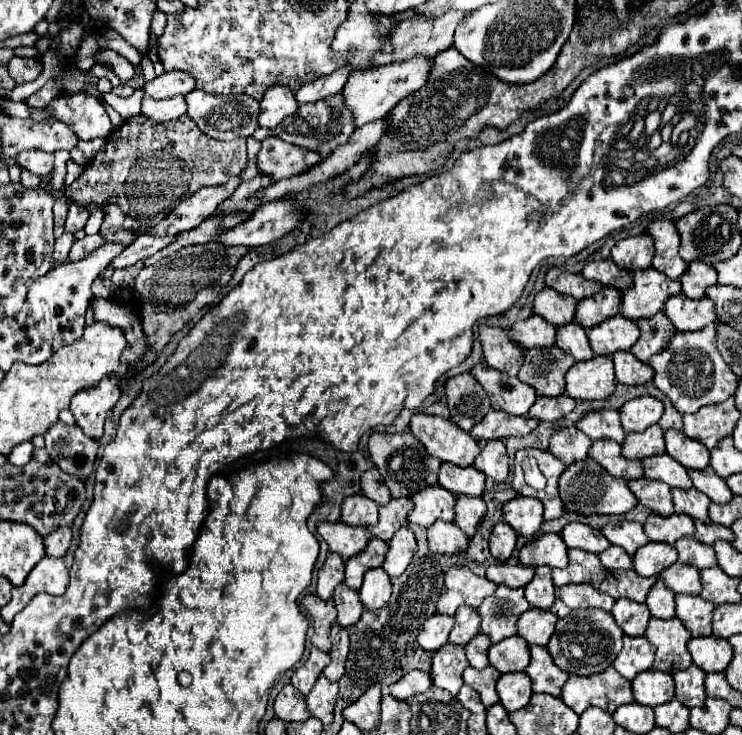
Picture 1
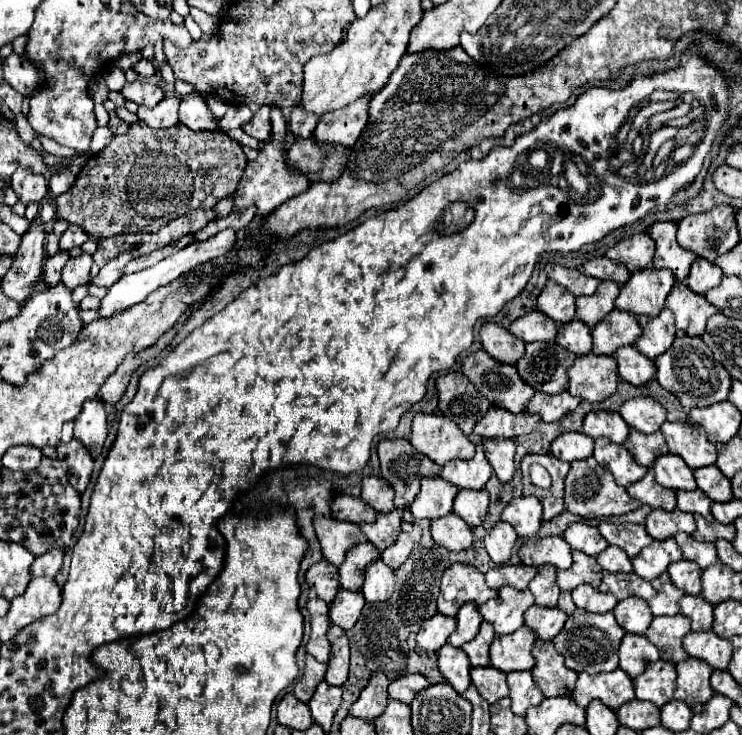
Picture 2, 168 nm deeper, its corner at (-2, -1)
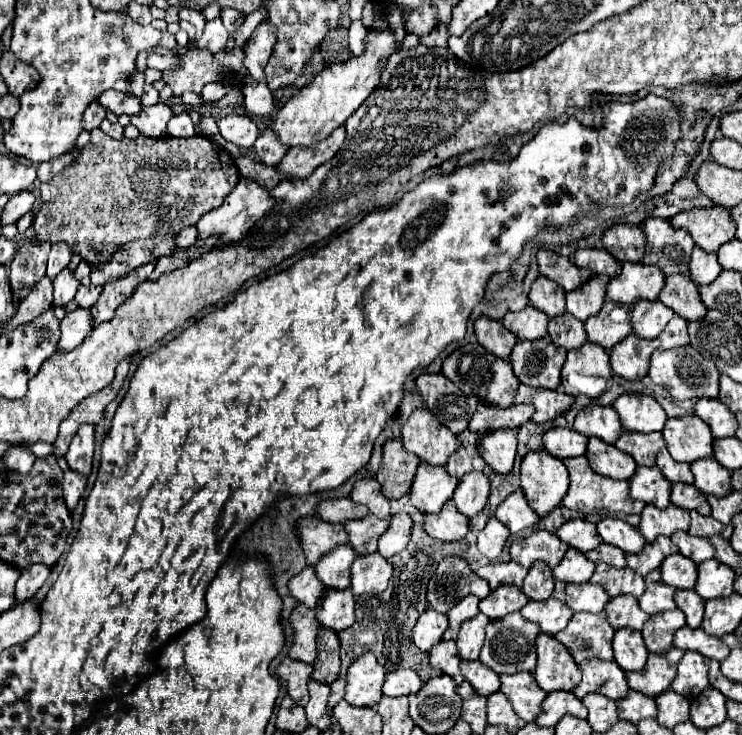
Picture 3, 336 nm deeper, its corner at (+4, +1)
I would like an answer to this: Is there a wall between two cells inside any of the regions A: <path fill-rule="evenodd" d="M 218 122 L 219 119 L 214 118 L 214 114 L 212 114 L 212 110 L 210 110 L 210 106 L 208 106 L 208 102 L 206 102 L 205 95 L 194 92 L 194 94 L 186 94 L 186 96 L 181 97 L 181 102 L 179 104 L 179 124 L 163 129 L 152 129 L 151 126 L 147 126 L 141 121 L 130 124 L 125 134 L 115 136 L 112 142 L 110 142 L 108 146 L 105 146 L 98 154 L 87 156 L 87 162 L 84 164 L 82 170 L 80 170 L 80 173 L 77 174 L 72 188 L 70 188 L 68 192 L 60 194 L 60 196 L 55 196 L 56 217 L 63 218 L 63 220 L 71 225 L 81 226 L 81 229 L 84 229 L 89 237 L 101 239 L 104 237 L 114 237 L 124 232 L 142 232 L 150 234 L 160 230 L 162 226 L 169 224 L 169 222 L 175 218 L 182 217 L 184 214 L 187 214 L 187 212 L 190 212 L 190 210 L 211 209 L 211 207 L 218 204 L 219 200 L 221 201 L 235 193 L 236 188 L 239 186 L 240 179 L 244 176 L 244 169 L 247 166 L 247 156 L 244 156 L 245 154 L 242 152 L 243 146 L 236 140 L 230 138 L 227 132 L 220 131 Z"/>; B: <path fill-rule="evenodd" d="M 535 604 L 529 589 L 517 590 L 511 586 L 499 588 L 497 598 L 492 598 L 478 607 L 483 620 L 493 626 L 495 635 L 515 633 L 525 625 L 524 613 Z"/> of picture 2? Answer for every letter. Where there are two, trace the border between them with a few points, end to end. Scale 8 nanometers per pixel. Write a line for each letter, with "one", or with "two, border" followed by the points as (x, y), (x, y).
A: two, border (179, 123), (183, 123), (189, 129), (219, 131)
B: one

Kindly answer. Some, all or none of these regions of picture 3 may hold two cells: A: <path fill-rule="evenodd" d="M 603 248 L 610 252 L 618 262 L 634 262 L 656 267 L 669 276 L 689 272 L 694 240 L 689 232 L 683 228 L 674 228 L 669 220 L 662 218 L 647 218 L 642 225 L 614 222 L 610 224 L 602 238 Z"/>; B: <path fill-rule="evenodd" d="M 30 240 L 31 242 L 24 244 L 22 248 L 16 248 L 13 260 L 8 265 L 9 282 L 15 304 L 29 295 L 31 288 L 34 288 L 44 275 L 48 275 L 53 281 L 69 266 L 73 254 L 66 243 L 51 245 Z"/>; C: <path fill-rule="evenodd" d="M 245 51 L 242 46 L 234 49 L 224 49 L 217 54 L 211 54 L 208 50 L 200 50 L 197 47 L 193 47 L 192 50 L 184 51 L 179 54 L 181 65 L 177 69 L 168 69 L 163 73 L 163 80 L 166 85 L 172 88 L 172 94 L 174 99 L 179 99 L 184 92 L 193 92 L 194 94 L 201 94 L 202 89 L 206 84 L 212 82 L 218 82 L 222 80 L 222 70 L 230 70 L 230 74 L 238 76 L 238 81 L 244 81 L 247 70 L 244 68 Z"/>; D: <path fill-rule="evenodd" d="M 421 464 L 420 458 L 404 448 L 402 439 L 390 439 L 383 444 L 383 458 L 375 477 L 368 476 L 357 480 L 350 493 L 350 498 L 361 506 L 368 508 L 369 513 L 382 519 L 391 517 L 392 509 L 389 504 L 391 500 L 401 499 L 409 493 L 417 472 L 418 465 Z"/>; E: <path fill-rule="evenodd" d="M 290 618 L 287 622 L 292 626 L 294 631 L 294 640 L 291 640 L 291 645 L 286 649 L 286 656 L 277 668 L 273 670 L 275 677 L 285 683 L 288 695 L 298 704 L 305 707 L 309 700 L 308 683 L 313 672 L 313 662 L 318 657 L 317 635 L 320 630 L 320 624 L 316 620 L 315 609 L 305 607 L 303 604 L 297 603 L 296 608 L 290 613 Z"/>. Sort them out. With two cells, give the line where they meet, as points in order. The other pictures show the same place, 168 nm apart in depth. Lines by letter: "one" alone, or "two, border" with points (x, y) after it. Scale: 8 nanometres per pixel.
A: two, border (641, 225), (641, 230), (645, 236), (641, 262)
B: two, border (51, 245), (46, 261), (46, 274)
C: one
D: two, border (375, 477), (374, 479), (379, 484), (381, 493), (388, 501)
E: two, border (286, 656), (299, 660), (312, 664)

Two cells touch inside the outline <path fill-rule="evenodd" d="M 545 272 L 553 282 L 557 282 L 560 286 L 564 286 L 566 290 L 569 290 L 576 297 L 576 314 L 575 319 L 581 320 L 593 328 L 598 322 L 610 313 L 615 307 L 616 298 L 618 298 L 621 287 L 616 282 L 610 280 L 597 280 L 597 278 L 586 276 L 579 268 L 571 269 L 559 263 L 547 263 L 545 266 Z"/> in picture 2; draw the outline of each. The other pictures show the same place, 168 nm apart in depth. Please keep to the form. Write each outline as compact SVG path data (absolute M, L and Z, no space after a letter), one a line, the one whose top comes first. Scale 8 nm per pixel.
M548 262L545 270L549 280L564 286L574 297L594 294L601 282L597 278L586 276L578 267L571 269L559 263Z
M603 280L594 294L576 297L575 319L593 328L615 307L621 287L616 282Z

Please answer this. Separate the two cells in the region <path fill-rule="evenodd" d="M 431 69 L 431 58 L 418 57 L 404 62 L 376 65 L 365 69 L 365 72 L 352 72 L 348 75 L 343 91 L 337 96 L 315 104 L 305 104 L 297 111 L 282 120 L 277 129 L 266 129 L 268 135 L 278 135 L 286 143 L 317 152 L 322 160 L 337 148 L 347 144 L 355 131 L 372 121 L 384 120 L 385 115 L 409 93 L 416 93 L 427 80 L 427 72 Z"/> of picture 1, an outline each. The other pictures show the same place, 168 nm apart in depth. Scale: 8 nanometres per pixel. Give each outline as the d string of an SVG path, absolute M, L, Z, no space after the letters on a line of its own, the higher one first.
M418 57L404 62L376 65L365 69L365 72L352 72L343 86L343 104L351 112L354 128L361 128L372 121L384 120L385 115L409 93L416 93L427 80L427 72L431 69L431 58Z
M342 93L337 96L315 104L305 104L299 107L297 111L282 120L277 129L266 129L268 135L278 135L286 143L307 149L309 152L317 152L322 156L322 160L328 157L337 148L347 144L347 141L355 131L352 123L351 112L343 104Z

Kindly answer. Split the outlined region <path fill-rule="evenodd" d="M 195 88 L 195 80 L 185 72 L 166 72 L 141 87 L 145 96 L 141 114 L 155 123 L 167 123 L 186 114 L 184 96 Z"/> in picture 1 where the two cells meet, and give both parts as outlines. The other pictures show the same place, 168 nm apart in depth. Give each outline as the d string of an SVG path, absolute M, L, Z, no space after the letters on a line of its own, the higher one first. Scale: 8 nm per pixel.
M166 72L141 87L145 96L155 100L169 99L177 95L186 96L195 88L195 80L185 72Z
M177 95L169 99L155 100L144 96L141 101L141 114L155 123L167 123L186 114L187 105L184 96Z

